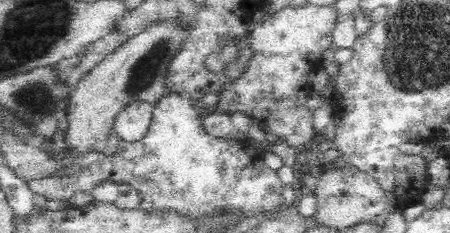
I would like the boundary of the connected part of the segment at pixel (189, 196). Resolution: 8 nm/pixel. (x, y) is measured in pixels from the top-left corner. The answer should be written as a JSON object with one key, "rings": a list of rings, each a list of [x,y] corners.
{"rings":[[[171,91],[162,96],[154,103],[151,117],[151,124],[142,139],[121,141],[112,155],[87,151],[84,156],[79,156],[77,161],[68,167],[70,173],[76,177],[74,182],[57,176],[28,181],[28,186],[46,200],[67,201],[75,193],[90,193],[101,182],[130,183],[140,192],[142,197],[140,208],[143,210],[167,208],[177,210],[185,216],[211,214],[220,208],[231,208],[235,212],[249,212],[254,208],[272,211],[283,203],[281,194],[283,184],[277,178],[277,174],[263,161],[264,152],[255,146],[244,145],[235,140],[223,141],[211,136],[203,126],[203,112],[197,109],[187,93]]]}

